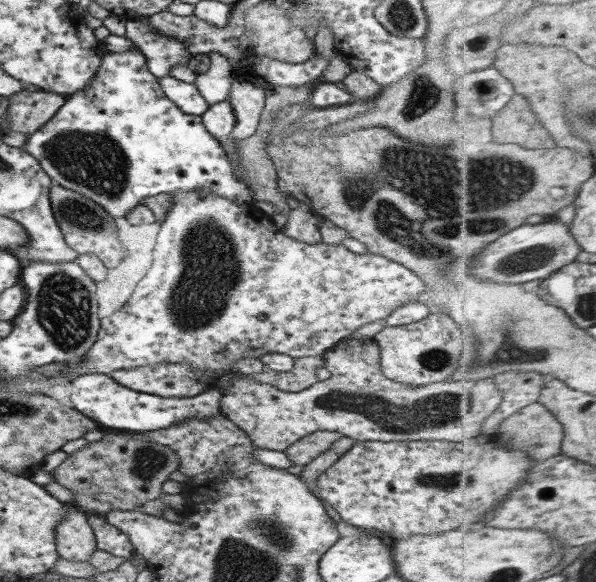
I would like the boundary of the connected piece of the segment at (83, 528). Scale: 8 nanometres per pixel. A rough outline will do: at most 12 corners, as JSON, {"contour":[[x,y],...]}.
{"contour":[[76,506],[57,526],[66,560],[88,561],[97,551],[92,527]]}

